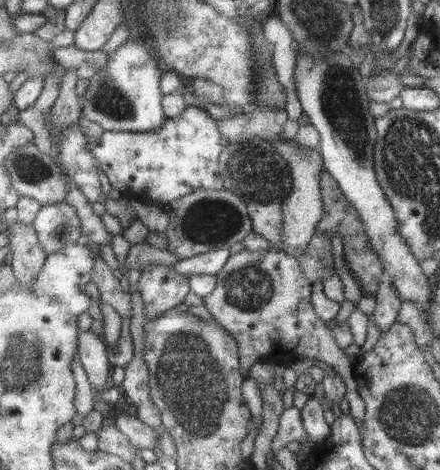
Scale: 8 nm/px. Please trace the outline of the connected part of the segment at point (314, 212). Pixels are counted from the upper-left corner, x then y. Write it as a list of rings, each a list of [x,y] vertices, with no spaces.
[[[281,137],[274,141],[274,146],[288,160],[290,170],[292,170],[292,178],[294,178],[294,191],[285,203],[284,236],[282,236],[284,248],[282,248],[282,252],[300,259],[300,256],[306,254],[310,240],[316,235],[316,227],[318,227],[320,219],[324,217],[320,177],[322,177],[322,170],[325,169],[325,161],[321,149],[304,147],[295,140],[287,140]]]

